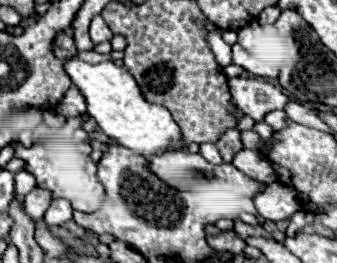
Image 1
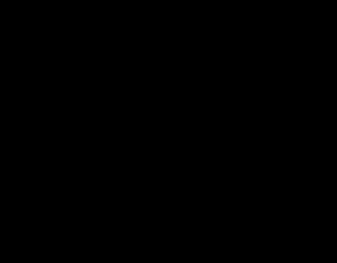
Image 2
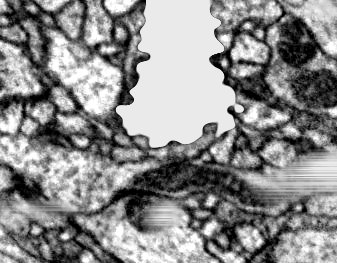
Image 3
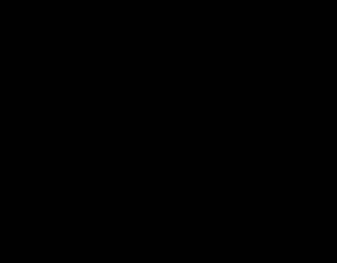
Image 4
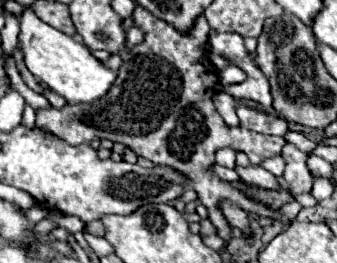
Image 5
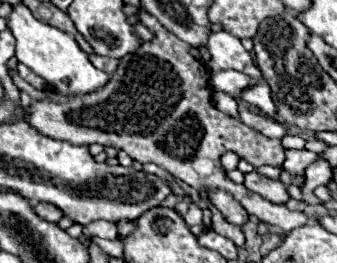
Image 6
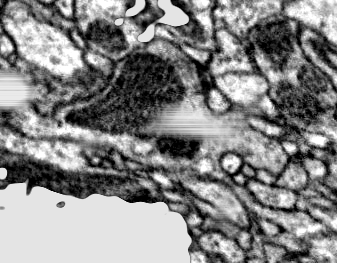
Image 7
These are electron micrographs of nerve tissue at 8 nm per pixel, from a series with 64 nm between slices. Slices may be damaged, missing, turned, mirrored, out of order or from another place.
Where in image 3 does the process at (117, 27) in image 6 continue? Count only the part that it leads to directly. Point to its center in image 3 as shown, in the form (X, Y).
(98, 28)

